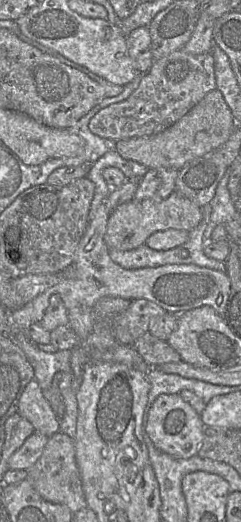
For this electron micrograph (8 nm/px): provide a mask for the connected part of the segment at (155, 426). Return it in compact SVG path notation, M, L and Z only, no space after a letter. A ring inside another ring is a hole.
M179 394L159 395L149 409L144 432L162 452L175 458L187 459L197 455L204 437L201 416Z

